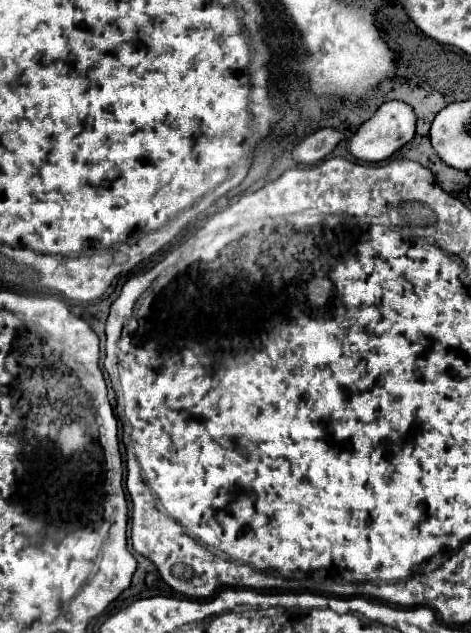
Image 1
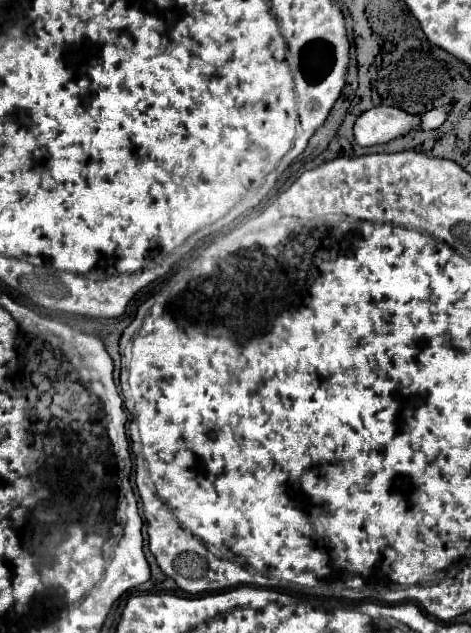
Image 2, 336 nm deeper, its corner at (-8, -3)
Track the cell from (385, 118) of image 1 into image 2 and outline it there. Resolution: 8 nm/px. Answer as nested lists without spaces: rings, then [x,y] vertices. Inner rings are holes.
[[[442,106],[442,108],[434,108],[434,110],[426,112],[426,114],[422,114],[420,128],[422,130],[434,130],[434,128],[438,128],[446,120],[446,116],[450,114],[450,110],[452,110],[452,106]]]

